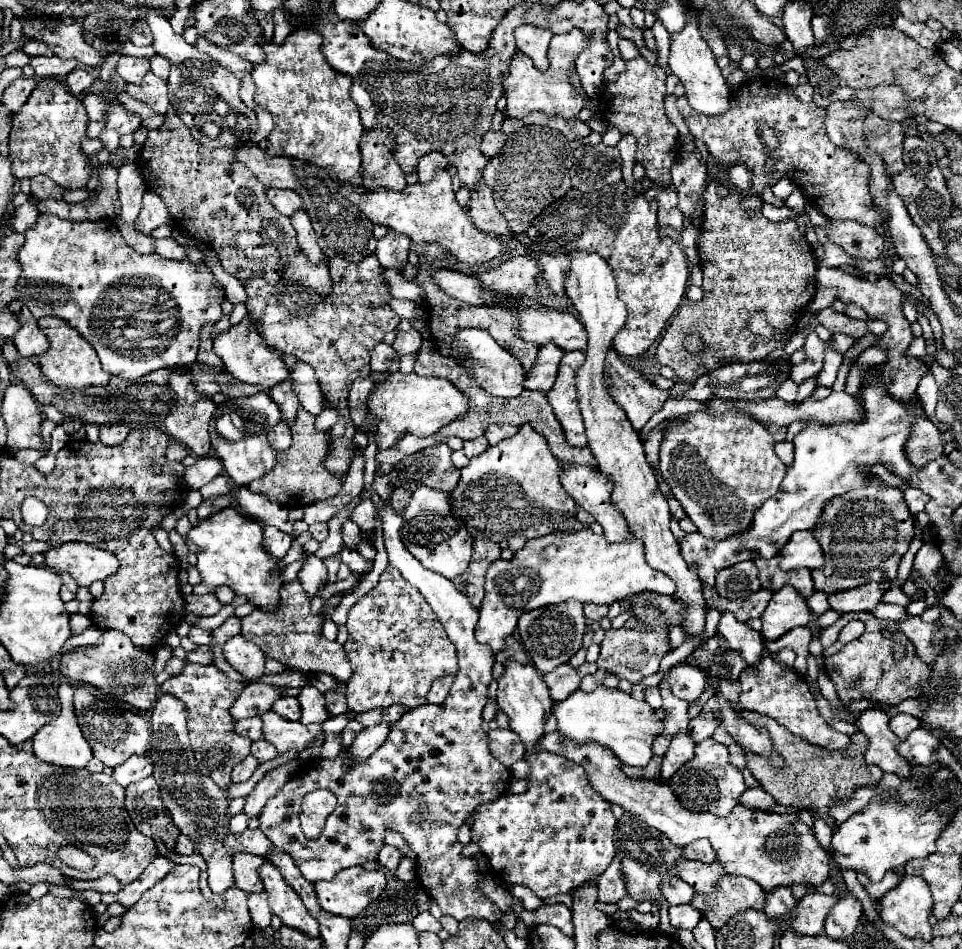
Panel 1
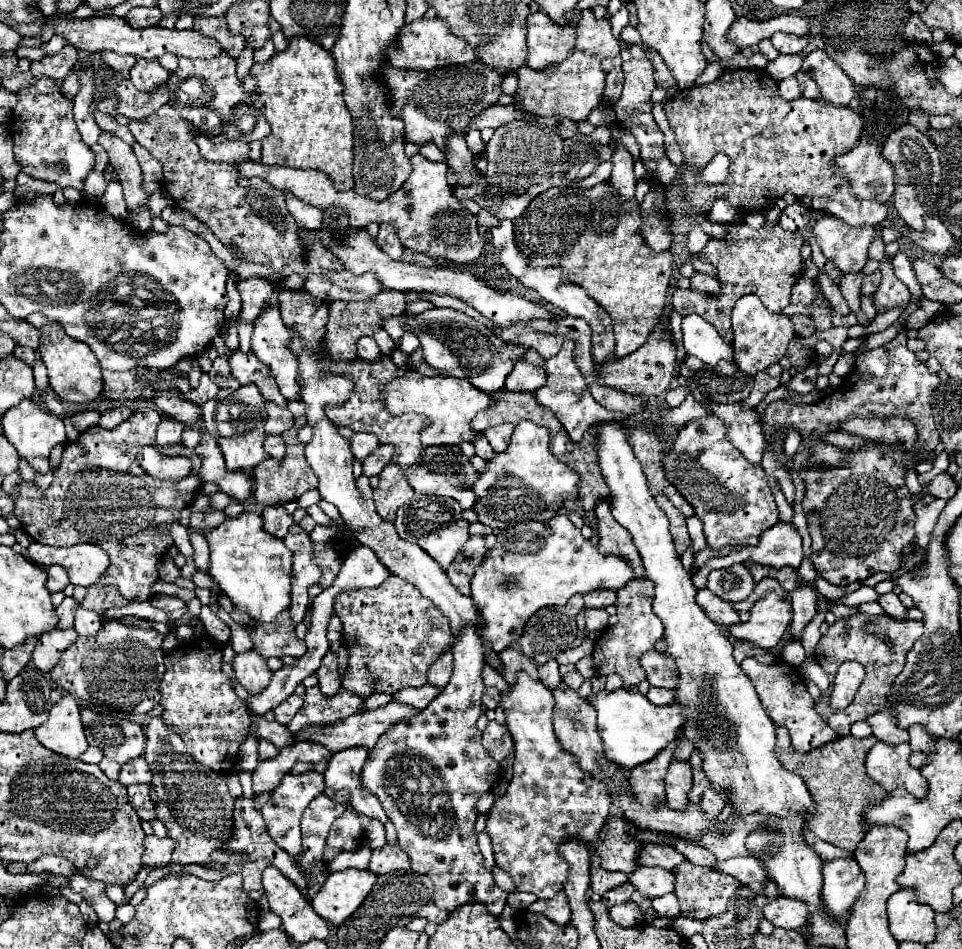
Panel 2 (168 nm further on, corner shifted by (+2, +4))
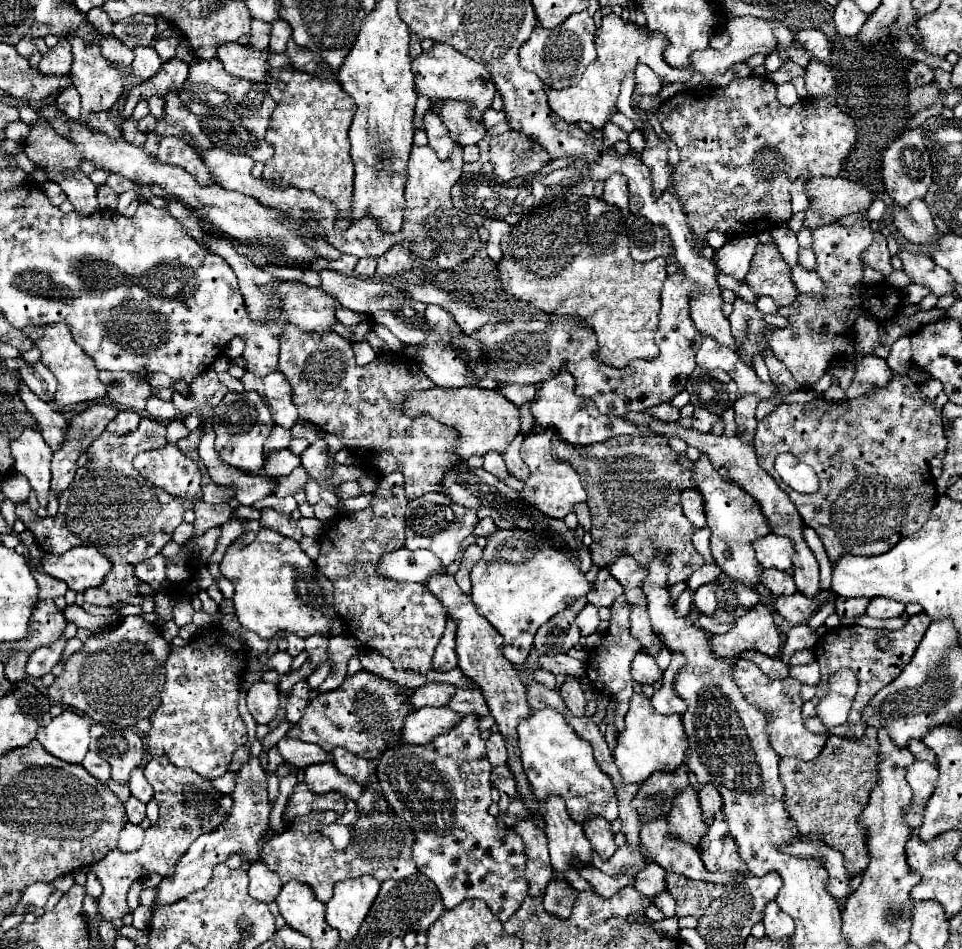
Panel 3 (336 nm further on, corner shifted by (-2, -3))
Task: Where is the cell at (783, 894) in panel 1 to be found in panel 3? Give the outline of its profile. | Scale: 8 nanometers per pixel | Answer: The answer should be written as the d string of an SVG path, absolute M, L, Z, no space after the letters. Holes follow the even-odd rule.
M655 819L653 823L645 823L641 829L641 849L647 859L657 861L665 871L685 875L689 879L727 883L731 879L741 879L743 875L727 875L727 873L709 873L695 849L683 841L677 841L667 831L665 819Z

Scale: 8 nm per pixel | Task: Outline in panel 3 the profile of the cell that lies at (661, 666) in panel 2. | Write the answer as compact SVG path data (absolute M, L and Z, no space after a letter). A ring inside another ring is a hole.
M645 651L637 653L637 657L631 661L631 671L633 671L633 679L639 683L649 683L653 685L663 673L657 667L655 659L651 655L647 655Z

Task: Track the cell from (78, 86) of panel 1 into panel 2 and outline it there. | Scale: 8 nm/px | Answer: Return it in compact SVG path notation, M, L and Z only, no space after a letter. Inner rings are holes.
M71 72L65 80L63 80L63 86L61 86L61 92L67 96L67 98L75 98L79 90L79 82L77 82L77 74Z

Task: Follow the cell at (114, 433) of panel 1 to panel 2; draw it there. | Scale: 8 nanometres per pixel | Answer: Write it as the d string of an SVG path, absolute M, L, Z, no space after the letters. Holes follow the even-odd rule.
M113 408L113 410L107 410L99 418L99 426L103 426L105 430L113 430L121 422L125 422L131 414L133 414L133 410L129 410L129 408Z

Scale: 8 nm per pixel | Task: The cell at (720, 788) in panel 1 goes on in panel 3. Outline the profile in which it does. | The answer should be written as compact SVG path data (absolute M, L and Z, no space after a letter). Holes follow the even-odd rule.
M689 775L689 785L695 789L701 803L701 811L703 811L703 821L709 825L713 821L713 813L722 809L721 794L713 785L701 785L695 779L695 775Z

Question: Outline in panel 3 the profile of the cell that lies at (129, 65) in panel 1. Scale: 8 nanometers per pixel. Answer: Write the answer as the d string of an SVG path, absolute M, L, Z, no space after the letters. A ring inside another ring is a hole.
M105 35L105 41L101 41L101 53L121 67L129 67L134 59L133 50L121 45L113 35Z

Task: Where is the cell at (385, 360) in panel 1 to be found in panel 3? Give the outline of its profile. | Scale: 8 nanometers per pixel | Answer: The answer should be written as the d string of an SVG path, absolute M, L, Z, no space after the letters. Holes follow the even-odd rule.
M361 341L361 343L353 343L353 353L355 353L355 359L357 359L357 365L367 365L375 359L375 351L371 349L369 343Z

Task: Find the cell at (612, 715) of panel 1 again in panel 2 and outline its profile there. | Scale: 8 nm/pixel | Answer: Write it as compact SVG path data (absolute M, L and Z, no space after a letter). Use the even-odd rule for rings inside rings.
M625 688L607 692L601 690L587 698L597 710L597 730L603 738L603 748L611 762L631 770L651 758L655 758L669 742L675 740L677 732L685 724L685 716L679 704L655 706L643 694L629 692Z

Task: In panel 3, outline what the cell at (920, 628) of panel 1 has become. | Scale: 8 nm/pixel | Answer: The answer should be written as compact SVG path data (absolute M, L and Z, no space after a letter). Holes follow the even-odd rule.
M873 597L867 605L867 615L869 617L889 619L889 617L899 617L903 611L905 611L903 603L897 603L897 601L887 599L887 597Z

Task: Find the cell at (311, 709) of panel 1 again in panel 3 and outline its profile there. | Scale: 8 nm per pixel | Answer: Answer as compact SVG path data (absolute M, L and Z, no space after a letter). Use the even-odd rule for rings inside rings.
M361 669L359 673L345 677L345 681L329 693L319 693L305 709L303 719L287 731L289 739L299 739L305 743L315 743L325 751L335 747L349 749L349 753L365 759L381 757L387 749L393 749L397 733L405 717L413 713L415 707L409 703L409 693L395 683Z

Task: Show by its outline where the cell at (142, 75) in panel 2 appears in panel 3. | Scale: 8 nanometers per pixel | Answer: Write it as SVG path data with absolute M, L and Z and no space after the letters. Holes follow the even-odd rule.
M137 47L137 49L133 49L133 53L135 53L135 59L131 63L133 73L143 81L151 79L163 65L163 61L159 59L159 55L153 47Z

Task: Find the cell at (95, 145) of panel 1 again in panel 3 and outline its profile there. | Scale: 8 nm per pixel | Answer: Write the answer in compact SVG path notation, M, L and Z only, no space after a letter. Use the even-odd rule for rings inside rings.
M69 37L71 43L71 51L73 51L73 69L71 69L71 77L77 85L77 91L81 95L81 123L87 123L87 115L91 111L107 111L115 105L115 101L123 95L125 87L123 87L123 75L121 71L101 55L101 49L97 45L85 45L79 37Z

